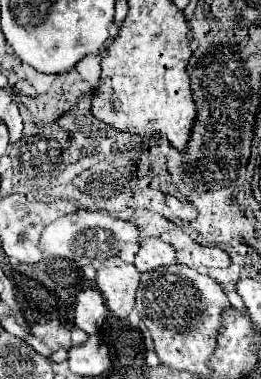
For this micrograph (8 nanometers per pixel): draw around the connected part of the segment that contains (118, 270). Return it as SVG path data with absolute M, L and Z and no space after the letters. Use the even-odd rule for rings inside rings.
M119 257L107 259L97 267L97 287L115 317L127 319L129 313L135 309L135 293L139 287L139 279L141 273L137 271L137 267L125 263Z

